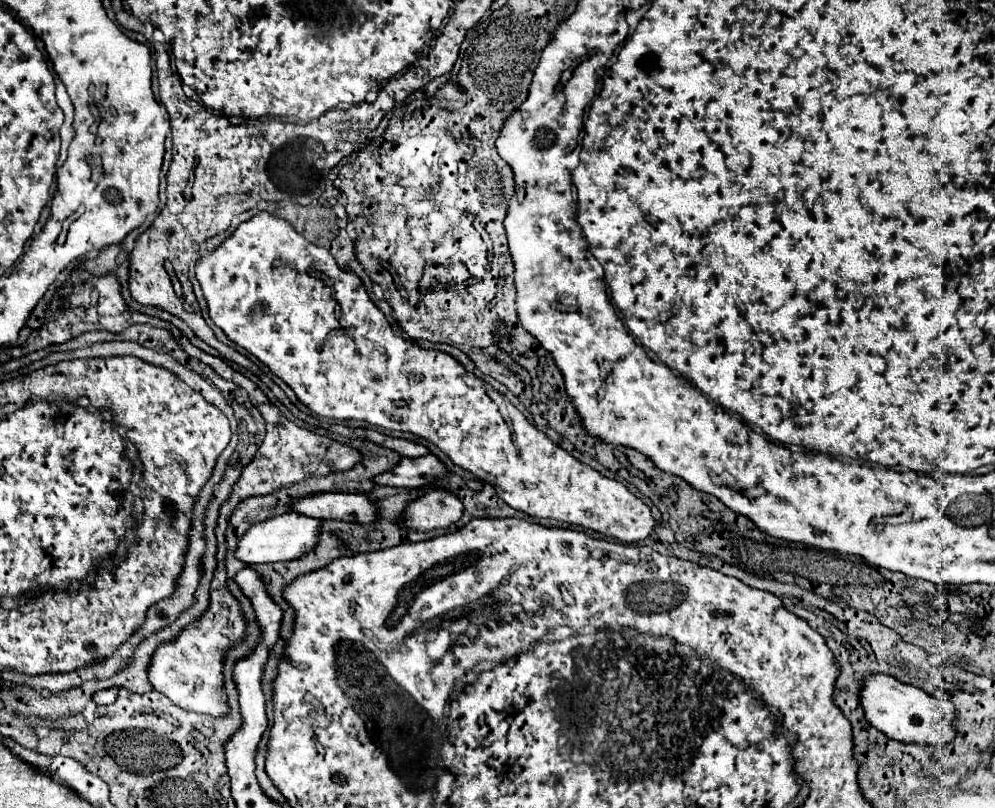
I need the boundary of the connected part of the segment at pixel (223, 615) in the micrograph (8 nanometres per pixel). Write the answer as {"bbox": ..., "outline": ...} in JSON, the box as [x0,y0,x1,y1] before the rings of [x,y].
{"bbox":[148,535,244,715],"outline":[[[216,535],[218,541],[218,567],[214,571],[210,583],[210,605],[204,615],[184,627],[180,635],[172,641],[160,643],[152,653],[148,665],[148,679],[156,691],[166,695],[172,703],[186,711],[206,713],[206,715],[226,715],[226,693],[224,693],[224,677],[222,677],[222,661],[226,649],[238,643],[244,637],[244,615],[240,603],[226,589],[226,571],[224,571],[224,553],[226,543],[224,535]]]}

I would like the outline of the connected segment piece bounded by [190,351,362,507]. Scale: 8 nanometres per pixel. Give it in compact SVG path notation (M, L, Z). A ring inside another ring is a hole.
M204 351L200 353L190 353L190 355L196 355L202 363L210 365L222 379L226 381L232 381L236 385L242 385L246 391L248 391L248 397L250 401L254 403L254 407L262 413L264 421L266 421L266 437L264 437L264 443L258 447L254 459L244 467L238 483L234 483L232 487L232 493L228 497L228 503L232 507L238 505L238 501L246 499L246 497L252 497L252 495L266 495L266 493L272 493L280 487L286 487L286 485L292 485L292 483L298 483L306 477L314 477L314 475L328 475L328 473L334 473L334 471L346 471L350 467L354 467L362 455L344 445L344 443L338 443L334 439L328 439L322 435L317 435L314 431L294 425L292 421L288 421L276 405L272 405L268 401L268 397L248 379L244 377L242 373L234 371L230 365L226 365L220 357L214 357L214 355L208 355Z

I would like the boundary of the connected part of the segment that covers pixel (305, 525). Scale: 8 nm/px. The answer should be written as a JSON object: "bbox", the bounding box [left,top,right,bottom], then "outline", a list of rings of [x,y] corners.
{"bbox":[236,513,320,565],"outline":[[[284,513],[270,517],[262,523],[252,525],[238,541],[236,549],[236,559],[246,563],[246,565],[262,565],[262,563],[276,563],[276,561],[292,561],[304,555],[306,551],[314,549],[318,543],[318,531],[320,531],[320,521],[310,519],[298,513]]]}

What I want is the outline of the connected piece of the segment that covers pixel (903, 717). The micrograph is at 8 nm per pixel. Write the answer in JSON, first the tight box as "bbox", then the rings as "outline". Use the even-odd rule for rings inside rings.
{"bbox":[860,675,956,747],"outline":[[[872,675],[868,679],[864,679],[864,687],[860,691],[860,703],[864,707],[864,713],[866,713],[866,719],[878,729],[882,731],[886,737],[890,739],[896,739],[900,743],[916,743],[916,745],[934,745],[934,747],[942,747],[942,745],[948,745],[952,739],[956,739],[956,707],[942,699],[938,701],[936,697],[924,693],[922,689],[914,687],[914,685],[906,685],[906,683],[900,683],[898,679],[890,677],[890,675]]]}

